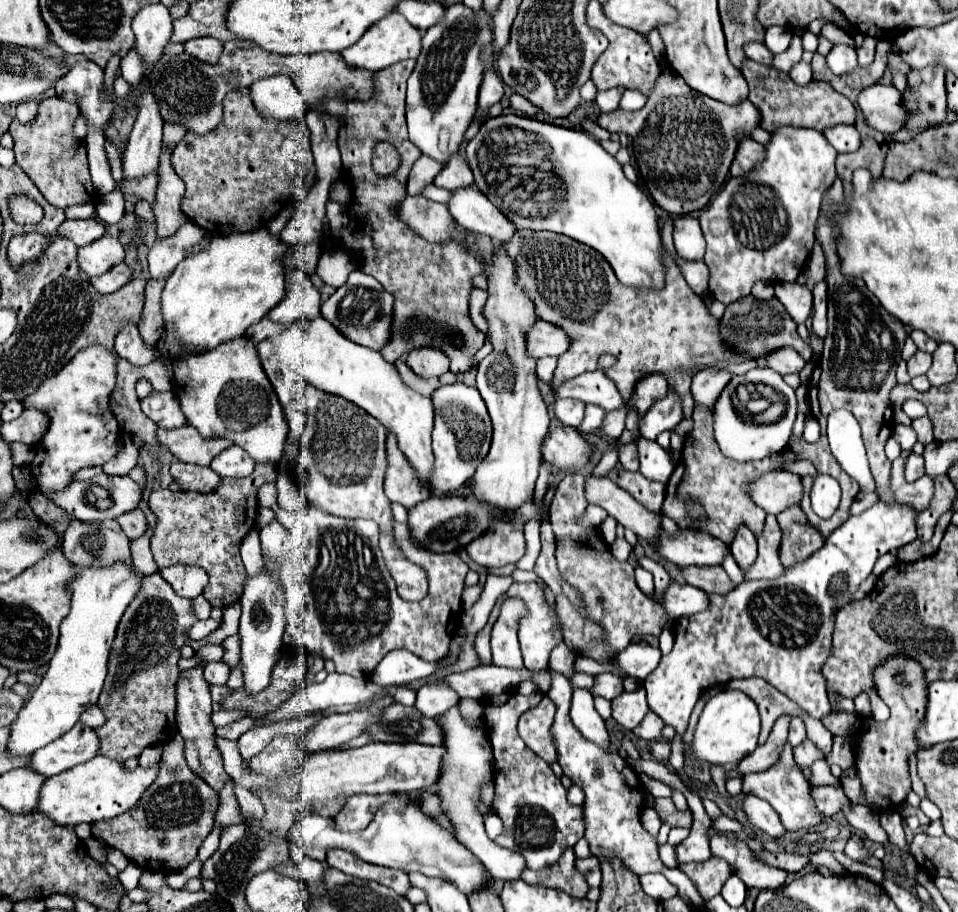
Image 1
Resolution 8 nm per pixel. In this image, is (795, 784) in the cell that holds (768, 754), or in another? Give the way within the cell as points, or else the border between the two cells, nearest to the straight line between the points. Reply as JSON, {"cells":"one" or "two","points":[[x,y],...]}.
{"cells":"two","points":[[742,776],[752,772],[761,772],[772,767],[779,760],[784,751],[785,743],[787,743]]}

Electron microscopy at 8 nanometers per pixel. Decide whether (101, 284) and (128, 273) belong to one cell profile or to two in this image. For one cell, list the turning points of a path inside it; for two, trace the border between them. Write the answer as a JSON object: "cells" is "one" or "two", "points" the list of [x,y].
{"cells":"one","points":[[115,285]]}

